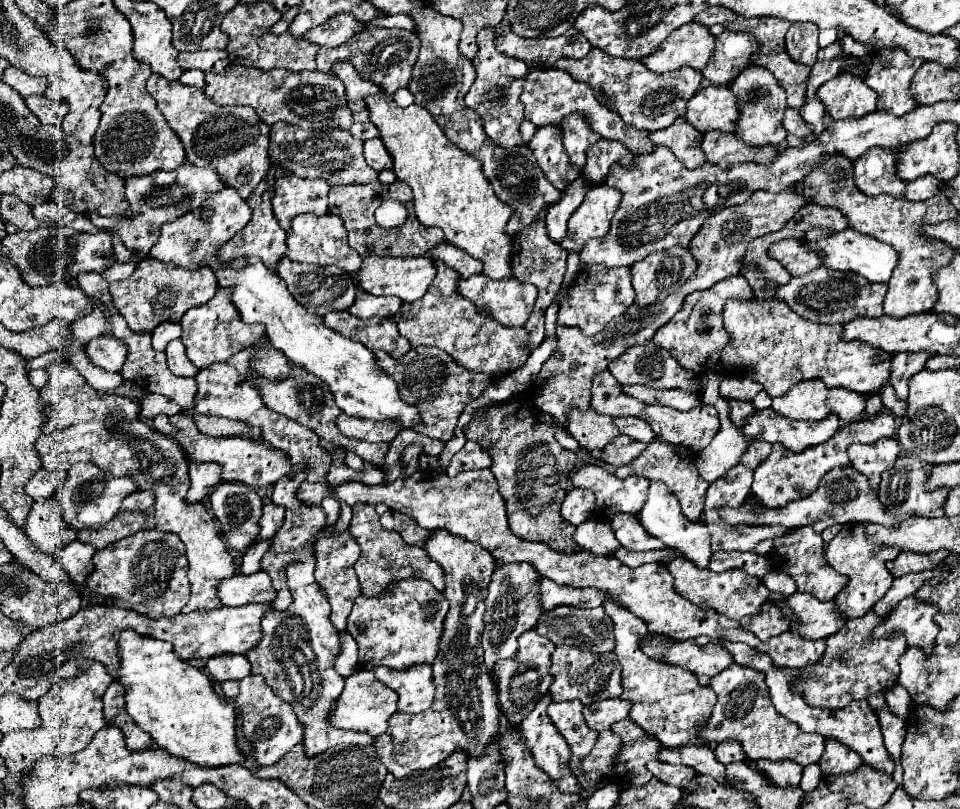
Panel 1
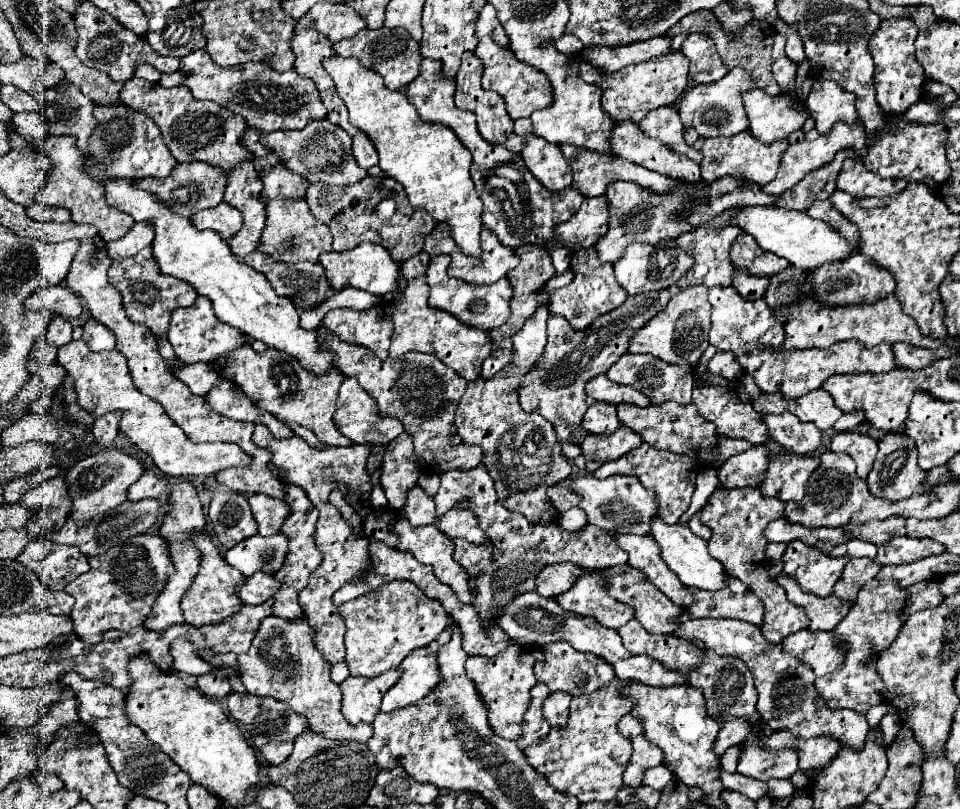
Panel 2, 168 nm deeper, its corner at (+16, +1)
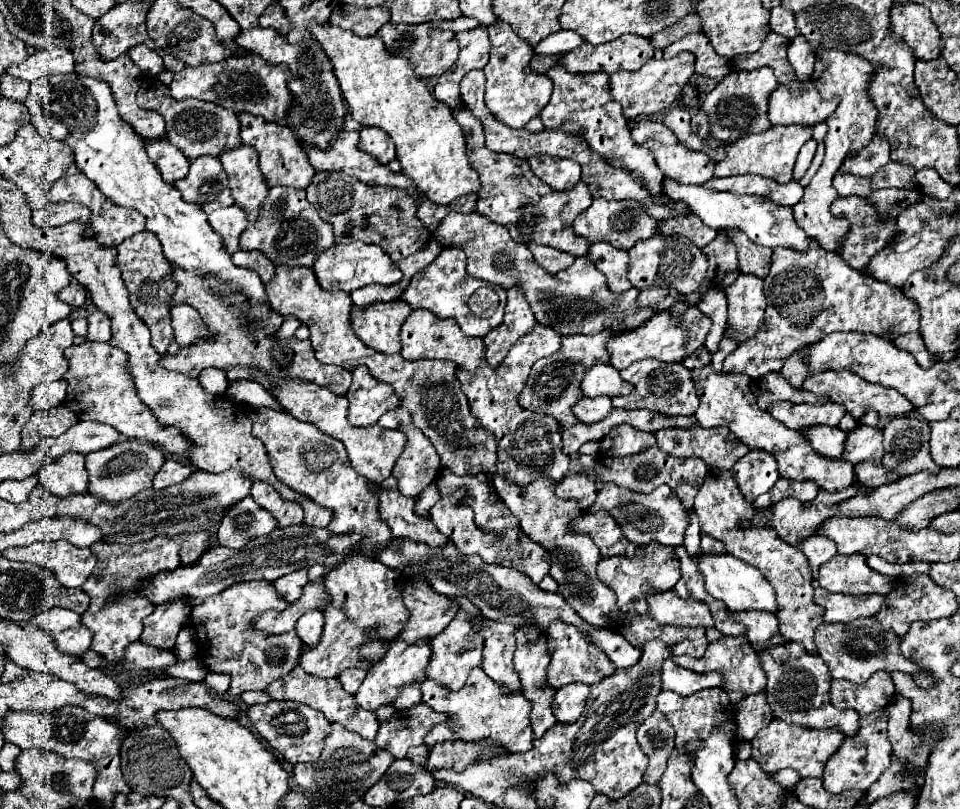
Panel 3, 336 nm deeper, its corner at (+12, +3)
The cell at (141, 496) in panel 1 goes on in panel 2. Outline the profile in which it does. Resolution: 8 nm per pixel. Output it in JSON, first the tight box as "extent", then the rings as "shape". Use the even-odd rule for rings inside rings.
{"extent":[128,471,168,501],"shape":[[[146,471],[140,481],[136,481],[130,489],[128,489],[128,499],[140,501],[140,499],[152,499],[152,497],[160,497],[168,487],[168,481],[160,475],[156,475],[154,471]]]}

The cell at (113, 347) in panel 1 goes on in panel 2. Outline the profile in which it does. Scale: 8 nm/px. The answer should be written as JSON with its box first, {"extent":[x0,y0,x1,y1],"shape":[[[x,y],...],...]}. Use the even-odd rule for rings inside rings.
{"extent":[82,319,114,351],"shape":[[[88,319],[84,323],[82,339],[92,347],[92,351],[112,351],[114,349],[114,335],[108,327],[98,323],[96,319]]]}

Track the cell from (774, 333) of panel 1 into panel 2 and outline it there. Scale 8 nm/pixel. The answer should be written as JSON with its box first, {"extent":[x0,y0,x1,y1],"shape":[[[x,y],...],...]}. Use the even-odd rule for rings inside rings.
{"extent":[710,287,898,399],"shape":[[[712,287],[710,289],[710,305],[712,305],[712,329],[710,329],[710,345],[720,351],[732,351],[736,361],[742,365],[744,373],[752,375],[758,387],[764,393],[774,393],[776,389],[784,395],[784,399],[798,399],[822,385],[830,375],[844,373],[888,373],[898,369],[898,363],[892,355],[890,343],[880,343],[876,347],[864,347],[860,343],[844,341],[836,343],[828,349],[794,349],[780,351],[778,347],[784,343],[782,323],[776,319],[766,301],[750,301],[744,299],[736,287]]]}

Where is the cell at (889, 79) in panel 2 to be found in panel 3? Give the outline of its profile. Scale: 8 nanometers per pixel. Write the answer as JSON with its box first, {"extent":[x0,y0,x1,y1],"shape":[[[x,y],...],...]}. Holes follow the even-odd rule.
{"extent":[890,3,940,61],"shape":[[[918,3],[890,9],[890,35],[904,41],[916,59],[930,61],[940,55],[940,33],[930,19],[928,7]]]}

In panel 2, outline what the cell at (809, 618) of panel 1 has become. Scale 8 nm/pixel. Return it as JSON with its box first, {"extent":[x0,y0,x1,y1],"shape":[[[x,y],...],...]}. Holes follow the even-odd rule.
{"extent":[776,573,854,631],"shape":[[[778,573],[776,581],[786,589],[788,599],[792,603],[806,609],[806,615],[810,617],[810,627],[808,627],[810,631],[832,631],[848,615],[848,609],[854,605],[852,601],[842,601],[834,595],[830,597],[808,595],[802,591],[796,579],[788,579],[782,573]]]}

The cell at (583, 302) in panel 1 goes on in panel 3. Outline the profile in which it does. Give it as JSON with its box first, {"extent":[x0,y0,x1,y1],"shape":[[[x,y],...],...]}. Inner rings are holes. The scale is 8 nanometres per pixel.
{"extent":[588,243,632,295],"shape":[[[592,243],[588,249],[588,257],[596,265],[596,269],[604,273],[608,289],[614,295],[620,295],[632,287],[626,277],[628,253],[624,249],[616,249],[608,243]]]}

